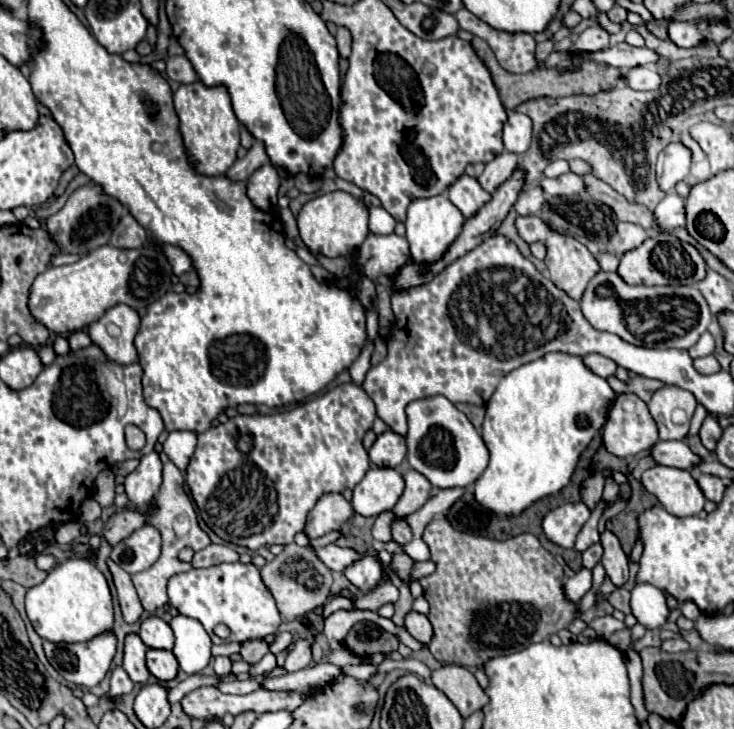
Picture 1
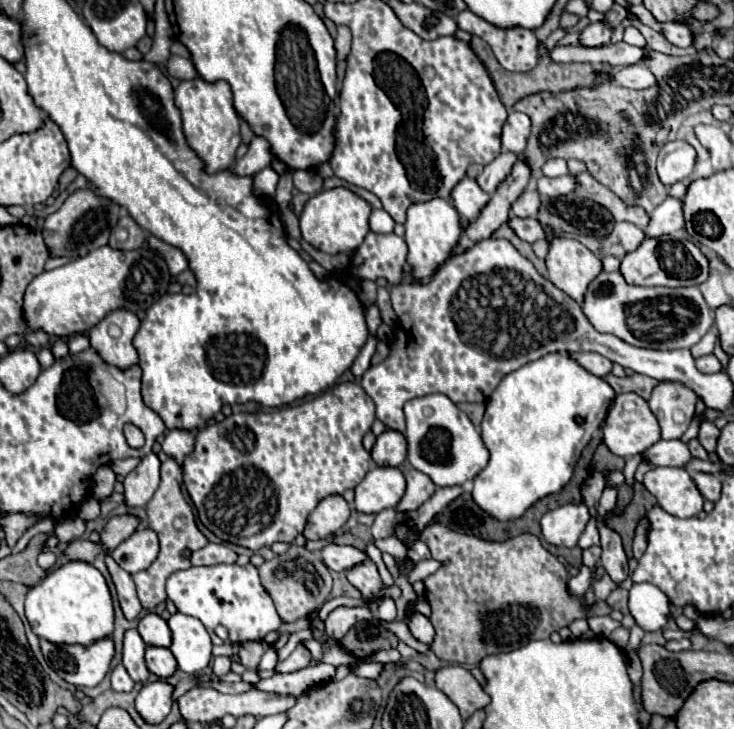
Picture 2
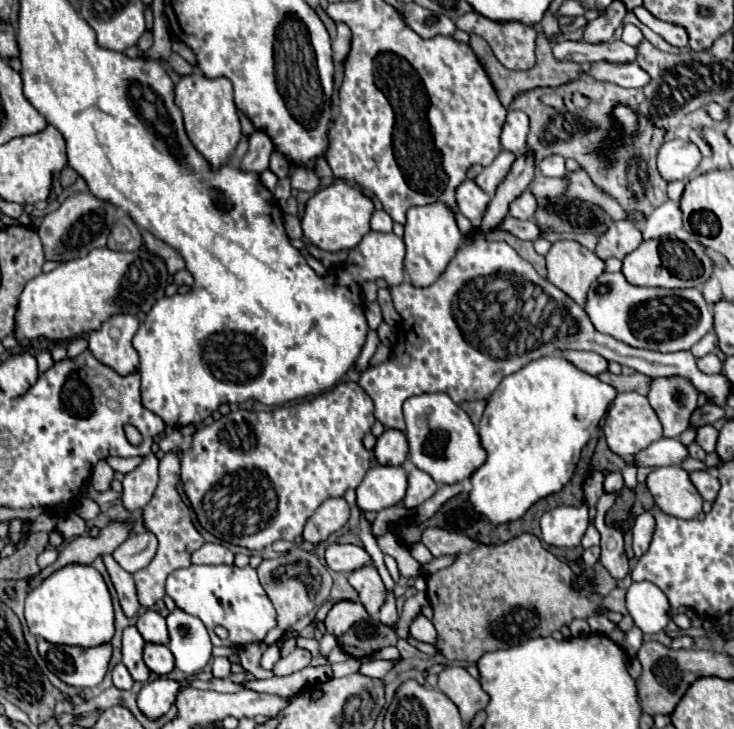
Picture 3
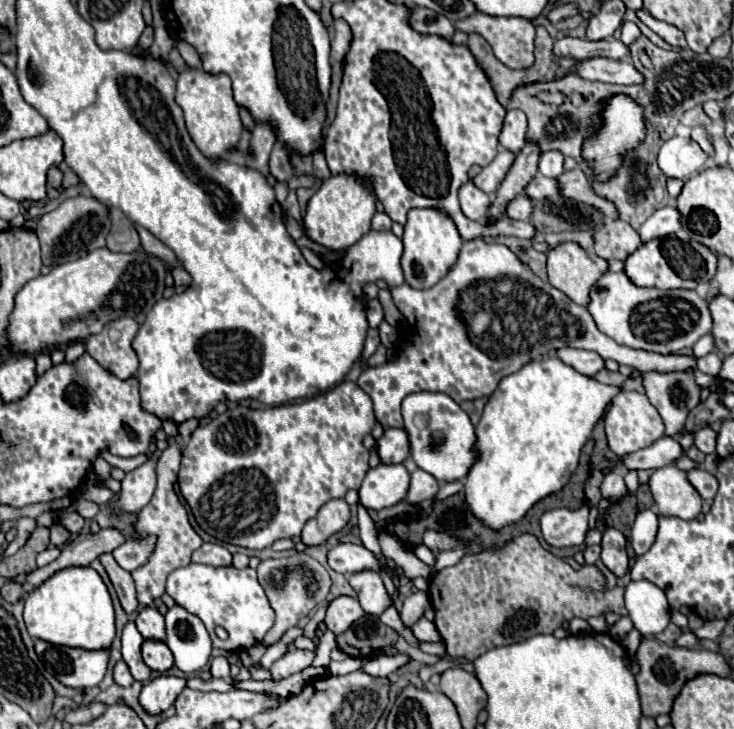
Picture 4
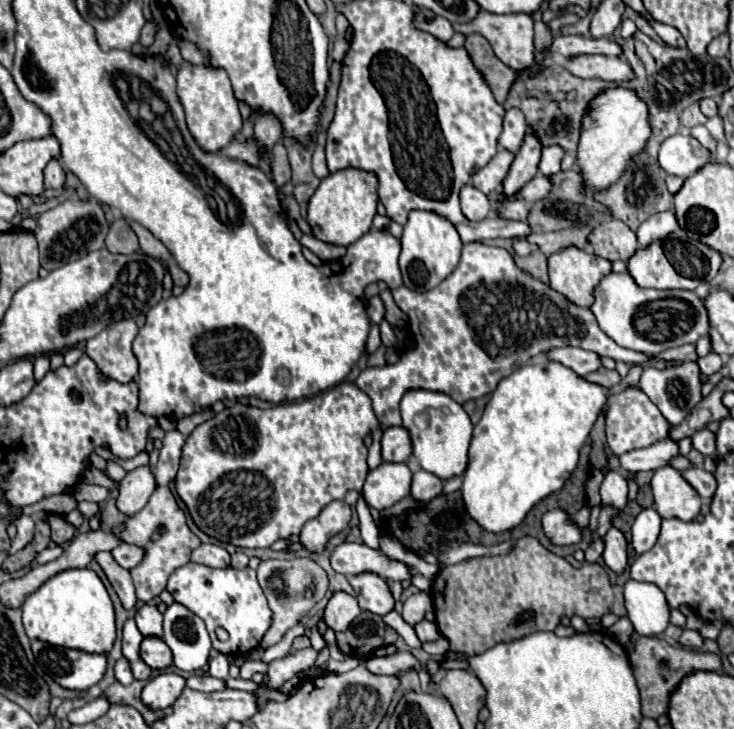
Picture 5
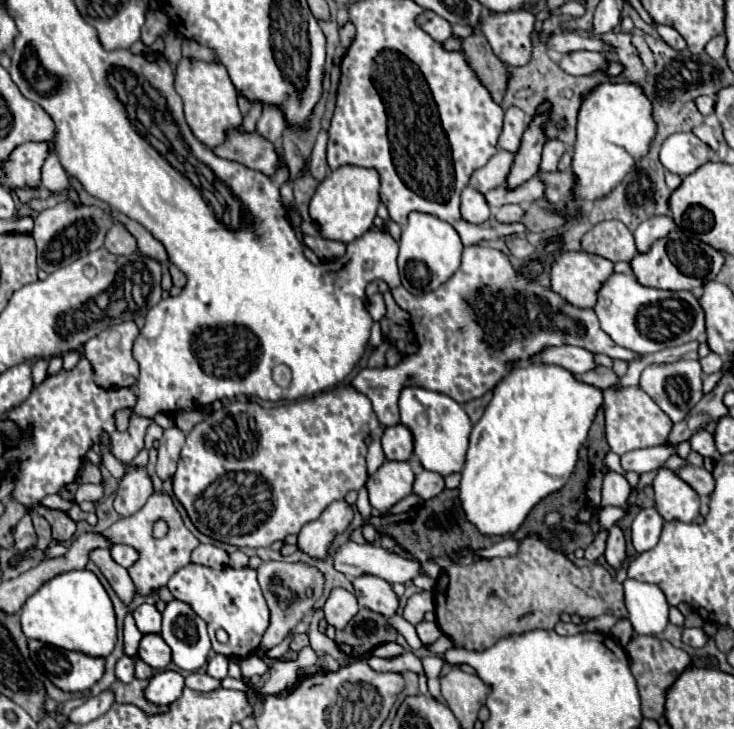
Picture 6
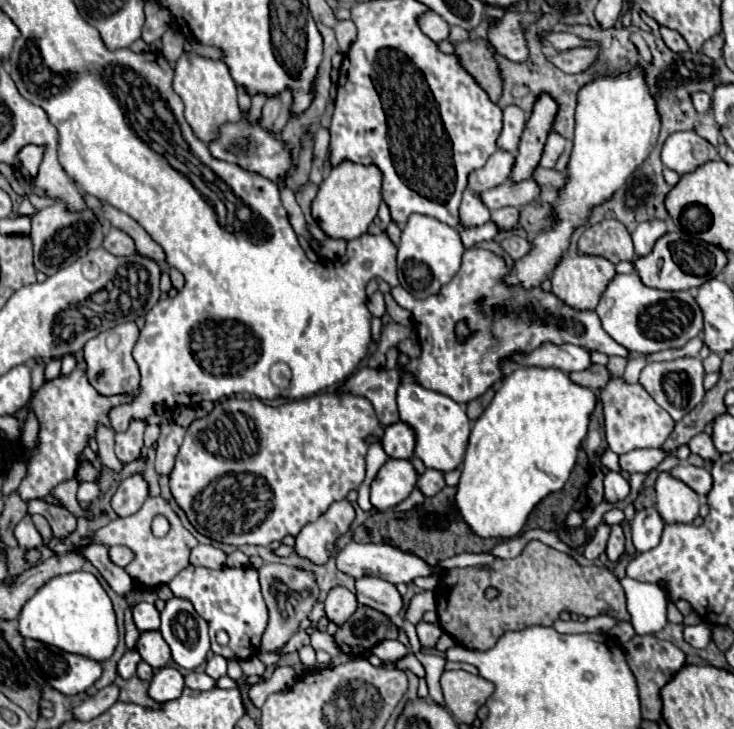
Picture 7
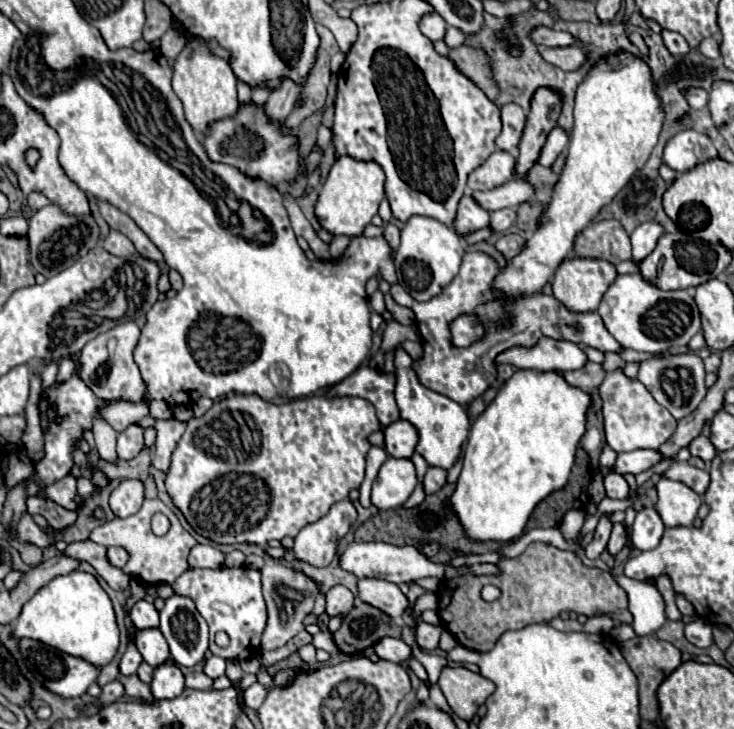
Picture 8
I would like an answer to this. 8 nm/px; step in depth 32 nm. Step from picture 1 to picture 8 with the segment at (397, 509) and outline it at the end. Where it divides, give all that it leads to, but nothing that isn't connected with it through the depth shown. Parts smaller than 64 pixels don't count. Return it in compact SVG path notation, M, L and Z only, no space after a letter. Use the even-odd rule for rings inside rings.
M428 468L428 472L426 472L426 476L424 476L424 490L426 490L426 494L434 494L434 492L438 492L444 484L446 484L446 470L444 468Z

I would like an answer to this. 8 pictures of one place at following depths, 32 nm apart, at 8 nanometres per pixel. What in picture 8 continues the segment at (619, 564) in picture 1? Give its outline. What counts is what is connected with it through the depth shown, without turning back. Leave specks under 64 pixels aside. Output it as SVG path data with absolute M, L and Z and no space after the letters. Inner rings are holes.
M614 524L612 534L610 534L610 542L608 542L608 550L612 556L616 556L626 544L626 526L624 524Z

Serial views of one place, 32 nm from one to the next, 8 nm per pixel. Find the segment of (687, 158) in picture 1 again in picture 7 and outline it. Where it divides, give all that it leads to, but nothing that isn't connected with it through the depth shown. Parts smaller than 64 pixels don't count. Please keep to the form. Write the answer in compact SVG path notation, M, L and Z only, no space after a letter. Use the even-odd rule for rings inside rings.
M694 130L672 134L662 148L662 164L680 176L710 160L718 160L718 150Z

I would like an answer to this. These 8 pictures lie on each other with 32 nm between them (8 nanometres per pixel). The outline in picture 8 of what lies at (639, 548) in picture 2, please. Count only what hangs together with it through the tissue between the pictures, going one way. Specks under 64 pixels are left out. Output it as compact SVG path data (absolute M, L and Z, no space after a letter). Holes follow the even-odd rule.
M644 508L636 514L632 524L632 544L640 550L652 550L658 546L664 534L664 522L654 508Z

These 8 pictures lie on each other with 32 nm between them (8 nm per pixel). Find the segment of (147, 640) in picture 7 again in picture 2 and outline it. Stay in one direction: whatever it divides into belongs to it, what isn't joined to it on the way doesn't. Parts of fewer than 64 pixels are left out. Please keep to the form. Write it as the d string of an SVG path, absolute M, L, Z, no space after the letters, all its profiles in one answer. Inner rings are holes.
M146 646L146 666L152 674L158 678L168 678L176 670L176 658L168 648L156 648L156 646Z

